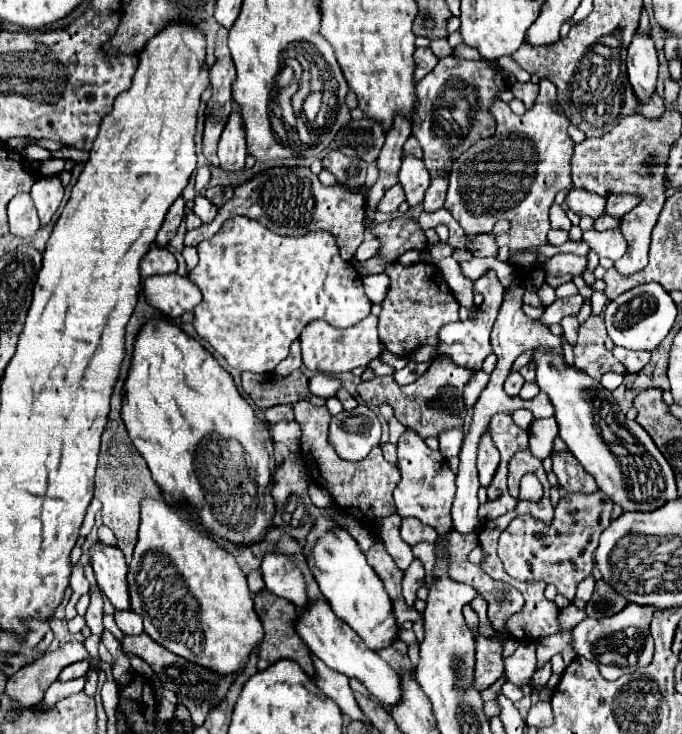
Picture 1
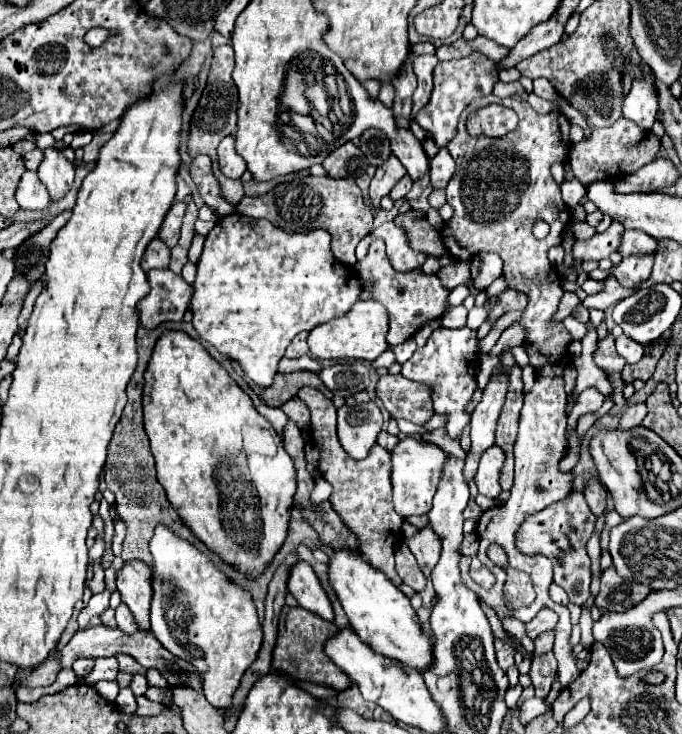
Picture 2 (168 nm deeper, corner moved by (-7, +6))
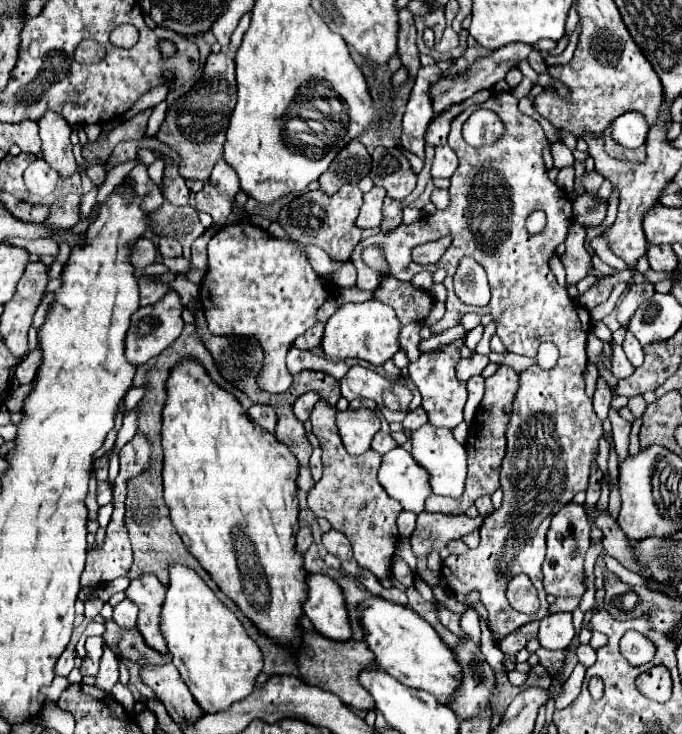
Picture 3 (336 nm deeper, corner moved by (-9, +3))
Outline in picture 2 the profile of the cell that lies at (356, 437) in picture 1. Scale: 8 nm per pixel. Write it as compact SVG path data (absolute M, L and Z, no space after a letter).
M375 402L365 404L345 404L339 408L337 434L339 442L347 454L355 460L367 458L371 446L377 442L377 434L383 426L381 410Z

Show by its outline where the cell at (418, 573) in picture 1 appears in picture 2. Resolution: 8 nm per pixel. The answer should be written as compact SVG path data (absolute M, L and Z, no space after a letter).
M431 526L419 530L419 534L415 534L413 538L405 540L409 550L415 554L417 558L417 564L421 566L421 572L425 576L431 574L433 566L437 564L437 558L439 558L439 550L441 550L441 542L437 538L437 534L431 530Z

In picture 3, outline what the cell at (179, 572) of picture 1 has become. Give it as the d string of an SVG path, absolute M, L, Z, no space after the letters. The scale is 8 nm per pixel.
M173 565L169 571L169 587L161 611L161 631L171 651L173 665L179 669L195 703L205 713L229 709L231 703L253 691L255 679L263 669L259 647L245 633L231 609L227 609L205 581L185 565Z

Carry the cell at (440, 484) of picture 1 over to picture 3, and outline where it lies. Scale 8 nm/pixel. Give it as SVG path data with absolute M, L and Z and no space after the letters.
M395 447L383 455L379 483L391 499L413 513L421 513L425 499L431 495L427 471L415 465L415 459L403 447Z

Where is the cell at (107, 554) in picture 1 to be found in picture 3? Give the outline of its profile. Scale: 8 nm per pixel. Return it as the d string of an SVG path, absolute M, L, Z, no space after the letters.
M143 575L131 581L129 589L125 591L125 595L139 607L137 629L141 631L145 643L163 655L169 653L163 633L159 629L159 617L165 593L167 593L165 585L161 585L159 579L155 579L153 575Z

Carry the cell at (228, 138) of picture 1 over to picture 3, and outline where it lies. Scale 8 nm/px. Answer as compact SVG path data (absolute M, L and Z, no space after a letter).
M221 159L211 173L211 183L205 183L205 187L195 195L195 209L209 213L217 225L223 225L233 209L237 191L237 173Z

